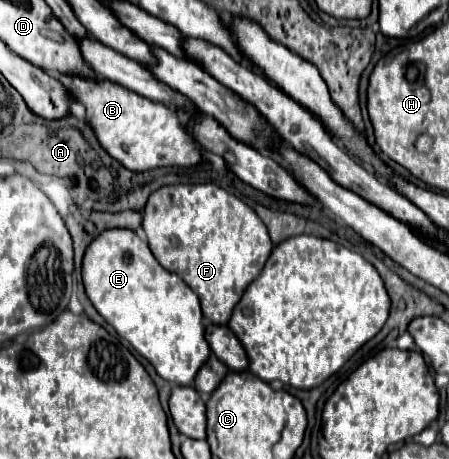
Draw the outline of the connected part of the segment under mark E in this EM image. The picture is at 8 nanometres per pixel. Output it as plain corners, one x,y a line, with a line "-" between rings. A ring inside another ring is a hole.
117,229
105,231
89,251
85,251
83,259
83,283
87,297
91,299
97,313
123,337
127,339
137,353
141,353
155,371
169,383
175,385
193,385
197,371
205,365
211,355
209,343
205,341
203,313
199,307
199,297
179,279
179,275
163,269
153,257
149,245
137,237
133,231

